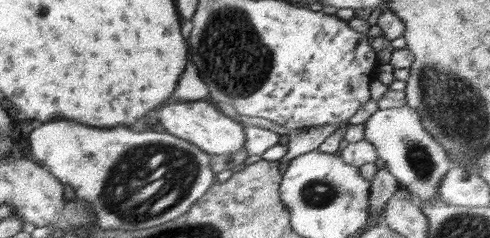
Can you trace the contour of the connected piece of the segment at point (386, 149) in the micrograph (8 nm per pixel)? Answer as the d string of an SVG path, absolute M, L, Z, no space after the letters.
M404 105L399 108L378 109L369 117L364 127L364 139L374 145L378 159L384 160L398 184L402 184L422 202L440 199L438 186L452 168L452 162L446 150L422 127L420 116L414 108Z

